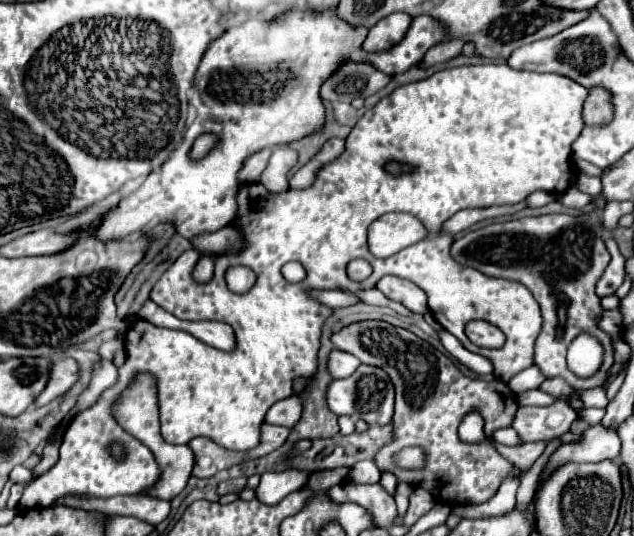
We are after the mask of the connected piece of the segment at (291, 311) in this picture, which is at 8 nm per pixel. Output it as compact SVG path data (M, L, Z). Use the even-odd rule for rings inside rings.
M506 63L500 65L472 65L472 67L454 67L434 73L428 79L402 85L388 97L380 99L376 107L366 111L362 119L354 125L346 139L346 147L342 155L338 155L332 163L326 163L318 169L314 185L308 189L286 189L282 193L270 193L260 183L240 185L236 193L238 211L232 221L234 229L238 229L244 237L244 243L238 251L230 251L224 255L214 255L214 277L208 283L196 283L192 271L198 263L198 251L184 251L168 271L158 279L158 283L150 291L150 299L160 303L166 311L180 319L200 321L200 319L216 319L232 325L236 335L234 351L220 351L186 331L156 327L144 319L132 319L124 333L126 347L126 363L118 369L118 381L108 387L98 403L78 413L62 435L59 448L58 463L46 471L42 477L34 479L22 494L20 505L50 505L56 497L66 493L80 495L96 495L96 497L114 497L114 495L136 495L154 487L160 479L160 469L156 467L156 459L152 451L128 435L112 417L112 403L130 383L136 371L150 371L158 379L158 403L160 403L160 425L162 437L166 443L188 443L194 437L212 437L218 445L230 451L248 451L260 443L260 425L264 423L266 411L280 399L302 395L294 391L292 383L296 377L306 379L306 389L310 387L316 371L318 371L318 349L324 321L332 315L332 309L316 301L310 291L320 289L336 289L336 291L364 291L374 289L376 283L384 275L396 275L416 283L428 295L428 307L434 319L458 337L468 351L484 355L496 367L494 377L508 383L510 377L528 369L534 363L534 341L542 327L542 315L532 293L516 281L488 277L472 267L460 265L452 259L450 247L454 237L444 233L442 225L454 213L468 207L490 207L490 205L514 205L524 201L534 191L548 191L552 195L564 193L570 183L574 183L574 165L572 165L572 149L570 145L576 141L584 127L582 105L588 97L588 89L566 79L564 75L554 73L532 73L532 71L514 71ZM390 161L408 161L410 171L392 175L386 171L386 163ZM390 211L412 213L422 221L428 231L428 237L418 241L412 247L402 249L398 255L388 259L376 259L368 251L366 229L368 225ZM352 259L366 259L372 263L374 273L364 283L354 283L346 277L346 265ZM288 261L300 261L308 277L300 283L288 283L280 269ZM232 265L252 267L258 275L256 285L246 295L238 295L226 289L224 273ZM482 319L496 325L504 335L506 343L502 349L480 349L468 341L464 335L464 327L468 321ZM112 441L122 441L126 447L126 457L116 461L108 453L108 445Z

